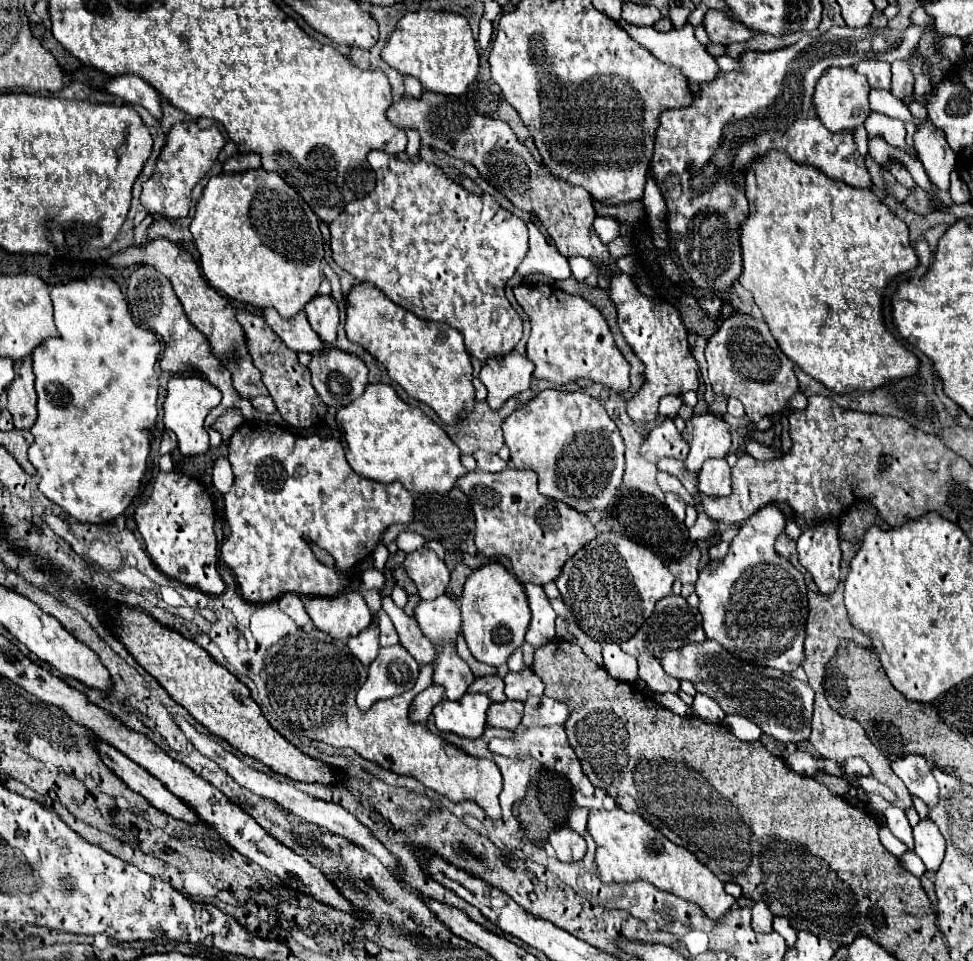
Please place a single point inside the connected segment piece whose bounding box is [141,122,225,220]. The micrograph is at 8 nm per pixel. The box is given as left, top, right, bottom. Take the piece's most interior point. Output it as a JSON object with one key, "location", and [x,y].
{"location":[189,152]}

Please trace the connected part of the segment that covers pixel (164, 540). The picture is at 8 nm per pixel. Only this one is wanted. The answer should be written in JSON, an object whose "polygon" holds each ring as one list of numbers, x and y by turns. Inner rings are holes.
{"polygon":[[159,472,151,496,135,510,135,522,151,560,163,574,205,594,219,596,225,590,225,582,217,572,213,502,195,480,177,472]]}

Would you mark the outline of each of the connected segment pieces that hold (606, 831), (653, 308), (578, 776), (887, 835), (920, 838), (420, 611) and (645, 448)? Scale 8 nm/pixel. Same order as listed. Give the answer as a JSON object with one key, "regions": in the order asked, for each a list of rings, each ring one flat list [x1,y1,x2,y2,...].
{"regions":[[[621,808,607,810,593,810,589,814,587,832,593,836,597,850,595,850,595,864,601,882,633,882,633,880,647,880,663,892,671,892,687,902,697,904,709,918,721,920,723,914,735,904,735,898,725,894,723,882,707,870,689,850,681,850,673,842,669,842,659,830,647,824,639,814,629,814]],[[617,274,609,282,609,294,617,306,619,316,619,328,633,348,633,352,639,356,639,360,645,364,645,384,639,390,635,398,627,402,627,414,643,424,657,418,659,400,663,396,681,396,689,390,699,388,699,366,691,358,689,344,687,344,687,330,681,322,681,316,677,308,663,300,651,300,637,292,637,286,633,284,631,276]],[[531,726,531,728,525,728,525,730,515,730,513,732,513,738,505,738,505,740,503,738,493,738,489,742,489,750,495,752,495,754,513,758,513,760,523,758,523,756,529,756,529,758,537,760,543,770,563,774,575,788,581,790,583,796,593,796,595,794,593,784,583,774,581,764,579,764,579,758,575,756,575,752,571,750,571,746,567,742,567,734,565,734,563,726]],[[881,826,879,838,881,838,881,844,883,844,891,854,895,854,895,856,901,856,901,854,909,852,907,846,903,846,903,842,899,842,899,838,895,838,887,826]],[[921,820,913,828,913,838,915,838,913,852,925,862,927,870,937,872,945,856,945,838,939,832,939,828,933,824,933,820]],[[445,594,435,600,421,600,415,606,415,620,433,646,435,646,435,632,461,630,459,606]],[[667,418,661,426,655,426,653,430,649,430,649,434,645,436,645,440,640,449,640,454,657,464,661,458,677,458,677,460,685,460,687,458,687,442,683,442,681,432,675,428,673,420]]]}

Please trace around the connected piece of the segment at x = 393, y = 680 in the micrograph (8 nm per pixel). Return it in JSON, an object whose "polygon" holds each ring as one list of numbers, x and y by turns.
{"polygon":[[387,646,367,668,367,680,357,692,359,710,369,710,375,702,399,696,415,686,419,666,415,658,401,646]]}

